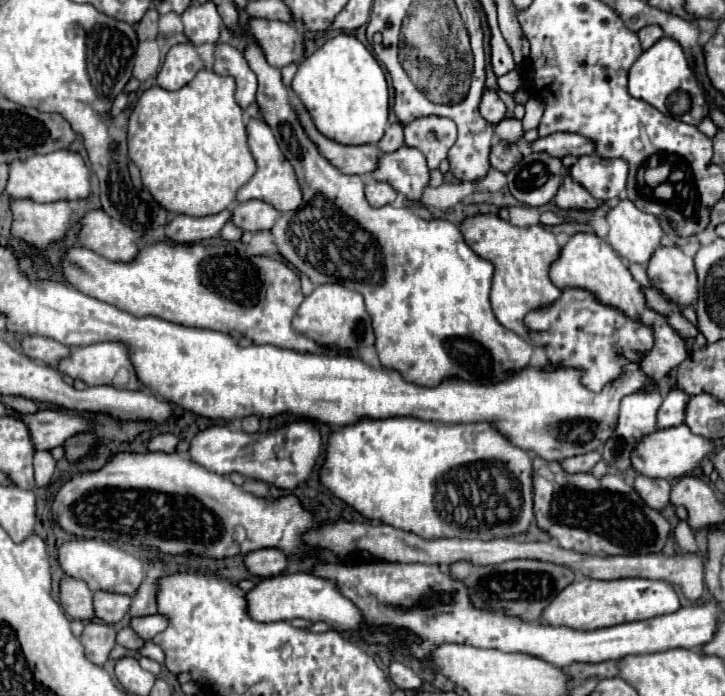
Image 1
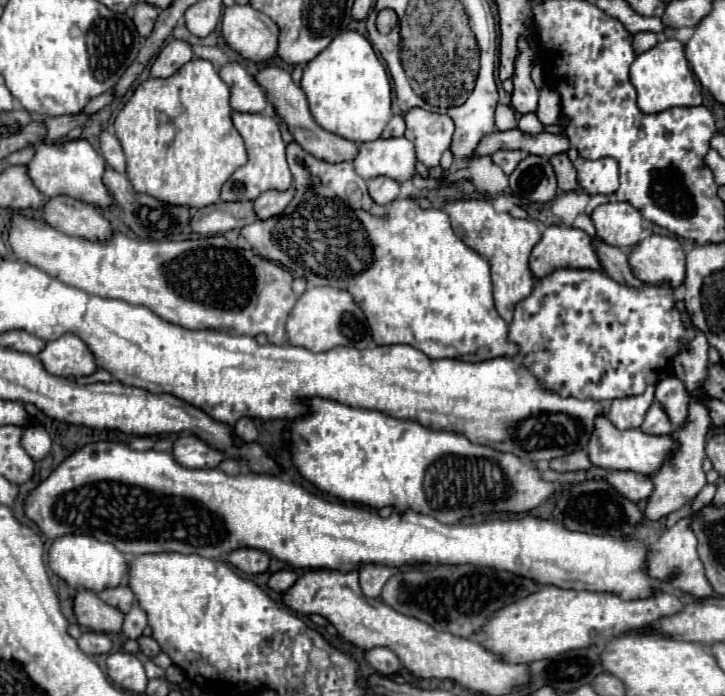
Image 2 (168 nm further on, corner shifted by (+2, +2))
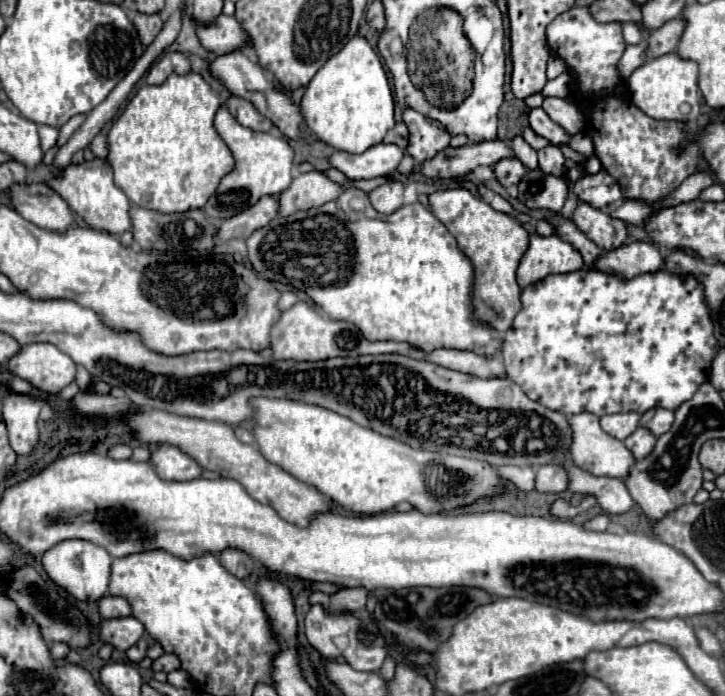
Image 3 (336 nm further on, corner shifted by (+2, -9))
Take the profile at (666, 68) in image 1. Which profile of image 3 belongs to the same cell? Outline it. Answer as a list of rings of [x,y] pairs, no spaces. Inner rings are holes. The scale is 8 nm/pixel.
[[[670,52],[648,60],[636,68],[628,78],[628,96],[634,106],[638,106],[646,116],[654,120],[682,120],[696,122],[700,114],[698,100],[698,64],[692,60],[682,60],[678,54]]]

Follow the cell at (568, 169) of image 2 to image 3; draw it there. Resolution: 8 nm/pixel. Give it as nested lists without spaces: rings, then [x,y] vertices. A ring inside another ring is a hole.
[[[546,146],[538,152],[538,166],[542,172],[552,176],[562,176],[566,180],[566,166],[564,166],[564,154],[558,146]]]

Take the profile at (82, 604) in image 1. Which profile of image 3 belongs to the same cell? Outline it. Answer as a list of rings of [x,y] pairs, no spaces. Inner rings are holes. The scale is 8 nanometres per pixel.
[[[126,616],[118,620],[100,620],[98,624],[100,640],[114,646],[116,650],[128,650],[138,642],[142,634],[144,634],[144,626],[134,616]]]

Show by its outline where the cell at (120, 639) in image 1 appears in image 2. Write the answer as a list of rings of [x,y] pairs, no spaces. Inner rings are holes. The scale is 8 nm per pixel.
[[[140,637],[138,643],[140,643],[140,651],[142,651],[148,659],[152,659],[152,657],[156,657],[156,655],[160,653],[160,645],[158,645],[152,637]]]

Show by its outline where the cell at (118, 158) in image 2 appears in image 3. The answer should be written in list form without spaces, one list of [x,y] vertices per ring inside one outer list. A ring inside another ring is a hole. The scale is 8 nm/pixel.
[[[98,134],[98,136],[92,140],[90,148],[92,148],[92,152],[94,152],[96,158],[106,158],[106,156],[108,156],[108,142],[106,142],[106,136],[104,136],[104,134]]]

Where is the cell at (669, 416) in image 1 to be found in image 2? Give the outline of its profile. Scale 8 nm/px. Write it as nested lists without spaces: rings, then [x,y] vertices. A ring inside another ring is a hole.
[[[654,401],[648,409],[644,423],[640,425],[640,431],[648,435],[668,435],[672,431],[672,423],[666,417],[666,413],[662,413],[662,405],[658,405],[658,401]]]

